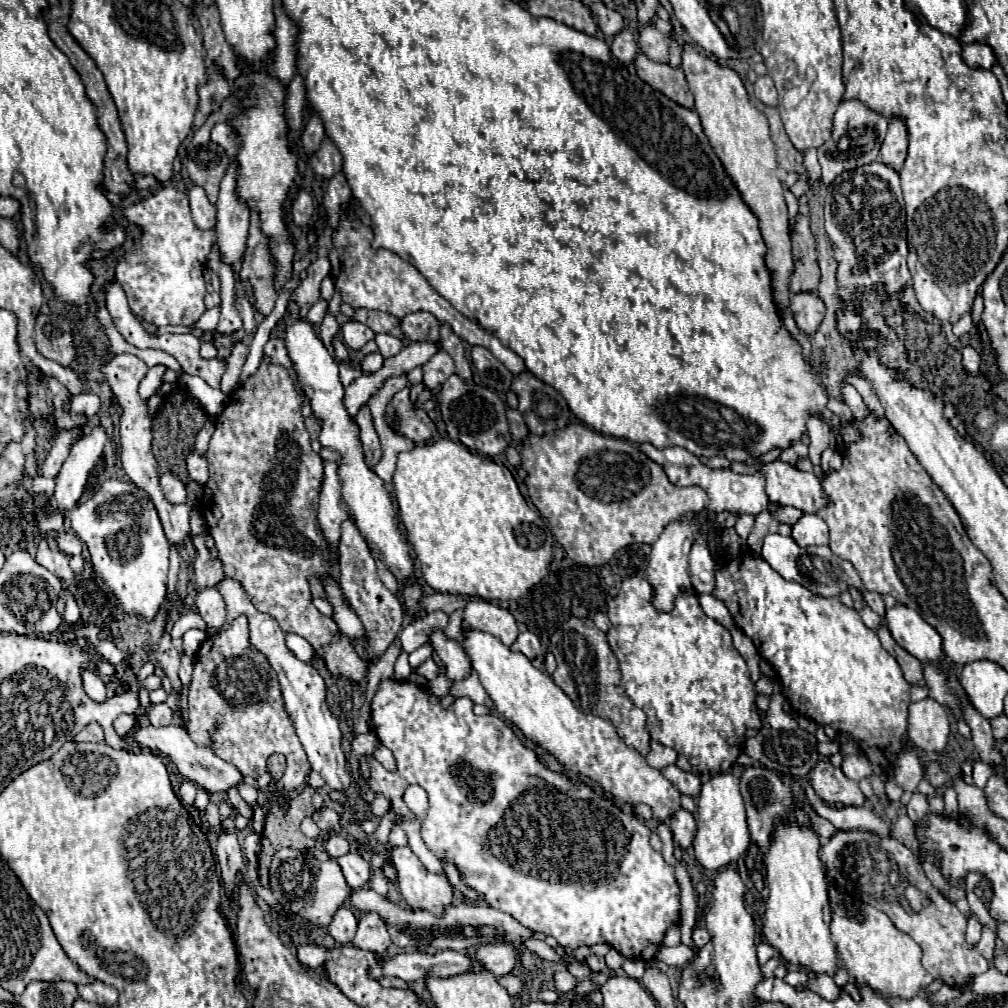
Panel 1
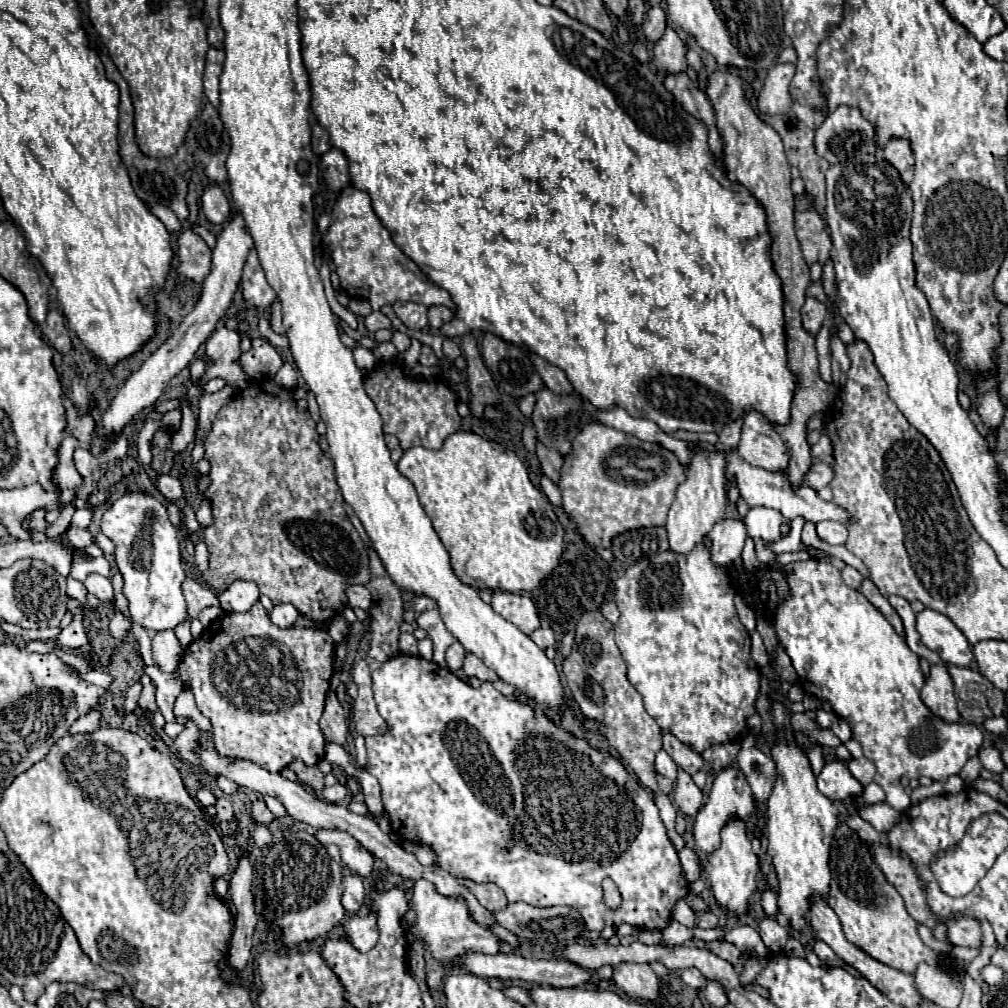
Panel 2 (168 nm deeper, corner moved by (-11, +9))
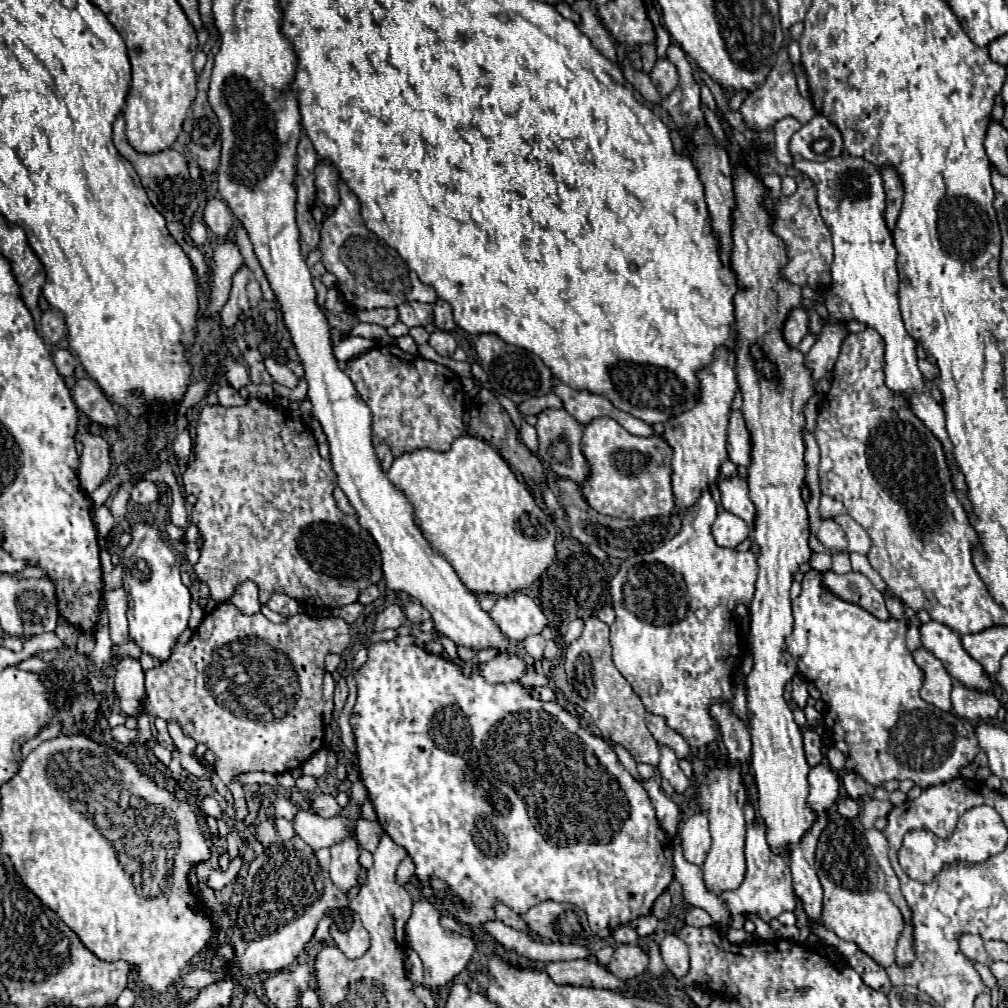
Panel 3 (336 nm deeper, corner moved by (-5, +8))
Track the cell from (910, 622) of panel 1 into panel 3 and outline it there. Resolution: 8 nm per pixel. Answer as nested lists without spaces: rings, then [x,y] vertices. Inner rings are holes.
[[[935,620],[921,624],[919,632],[921,632],[923,648],[933,652],[933,656],[937,656],[943,662],[943,666],[947,668],[951,678],[959,680],[961,684],[965,684],[969,688],[991,690],[991,680],[985,676],[981,664],[975,662],[963,650],[961,636],[957,632],[953,632],[951,628],[947,628],[945,624],[939,624]]]

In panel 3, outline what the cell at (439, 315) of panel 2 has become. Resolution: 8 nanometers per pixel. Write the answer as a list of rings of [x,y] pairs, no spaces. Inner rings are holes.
[[[445,300],[435,302],[435,306],[433,306],[433,324],[435,324],[437,330],[445,330],[445,332],[451,332],[455,328],[451,306]]]

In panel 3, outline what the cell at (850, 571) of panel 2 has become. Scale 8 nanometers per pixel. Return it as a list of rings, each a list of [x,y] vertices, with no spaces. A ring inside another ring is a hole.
[[[835,554],[835,556],[833,556],[833,572],[837,572],[837,574],[847,574],[849,570],[851,570],[849,556],[847,556],[847,554]]]

